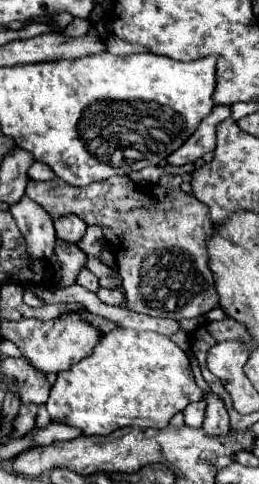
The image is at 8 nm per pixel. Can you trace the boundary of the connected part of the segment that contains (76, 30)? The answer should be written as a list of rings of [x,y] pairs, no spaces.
[[[77,17],[77,19],[73,19],[71,25],[67,25],[65,35],[71,35],[71,37],[83,37],[83,35],[87,35],[89,27],[91,27],[91,23],[89,23],[87,19],[79,19],[79,17]]]

